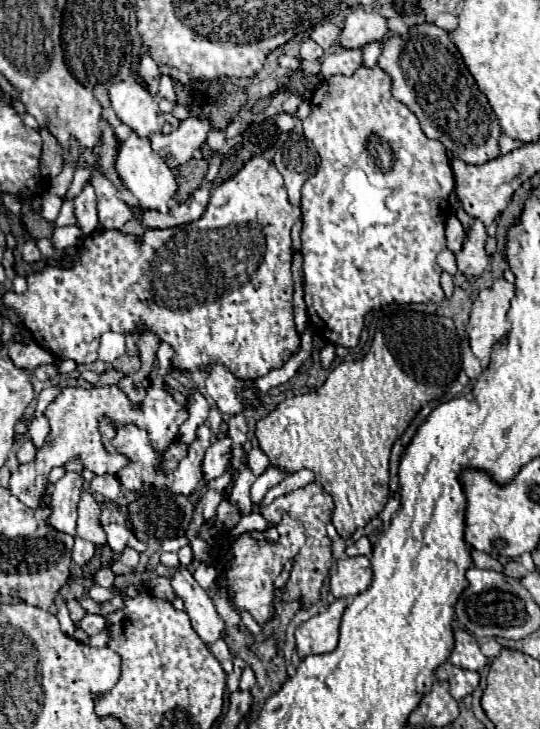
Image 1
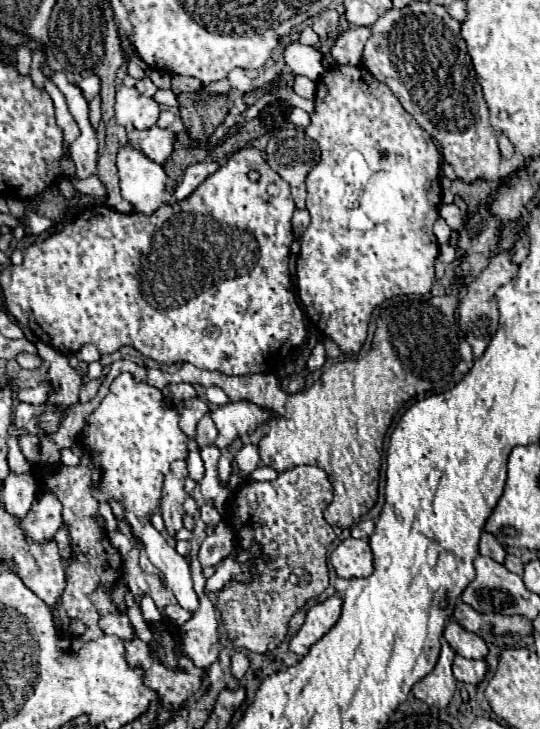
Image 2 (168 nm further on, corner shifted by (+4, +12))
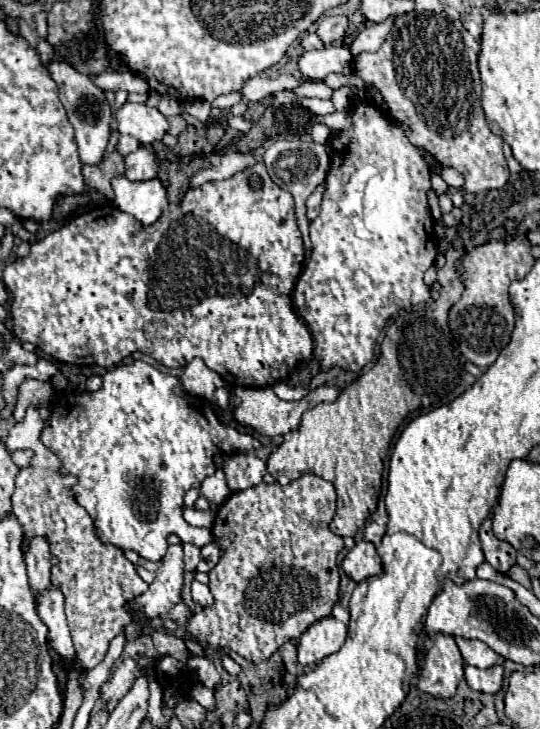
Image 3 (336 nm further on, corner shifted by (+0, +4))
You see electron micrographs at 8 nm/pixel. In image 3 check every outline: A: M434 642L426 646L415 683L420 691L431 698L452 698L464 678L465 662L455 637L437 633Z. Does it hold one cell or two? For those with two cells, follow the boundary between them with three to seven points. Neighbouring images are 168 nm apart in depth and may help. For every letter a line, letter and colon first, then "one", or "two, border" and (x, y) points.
A: one

